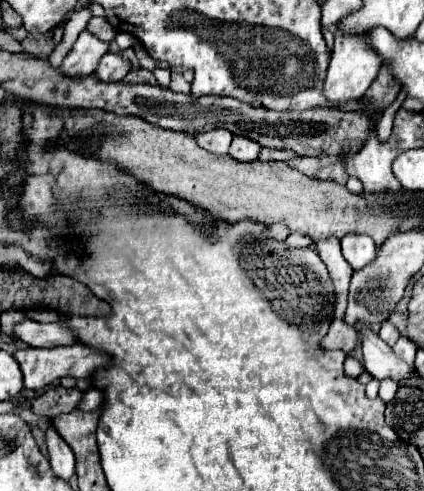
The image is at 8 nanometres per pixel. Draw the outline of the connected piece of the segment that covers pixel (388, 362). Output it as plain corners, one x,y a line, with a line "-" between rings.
356,322
356,328
360,332
360,342
364,350
364,368
378,380
392,378
400,382
400,378
408,374
408,366
404,366
404,362
400,362
392,354
392,348
388,348
386,342
382,342
366,322

